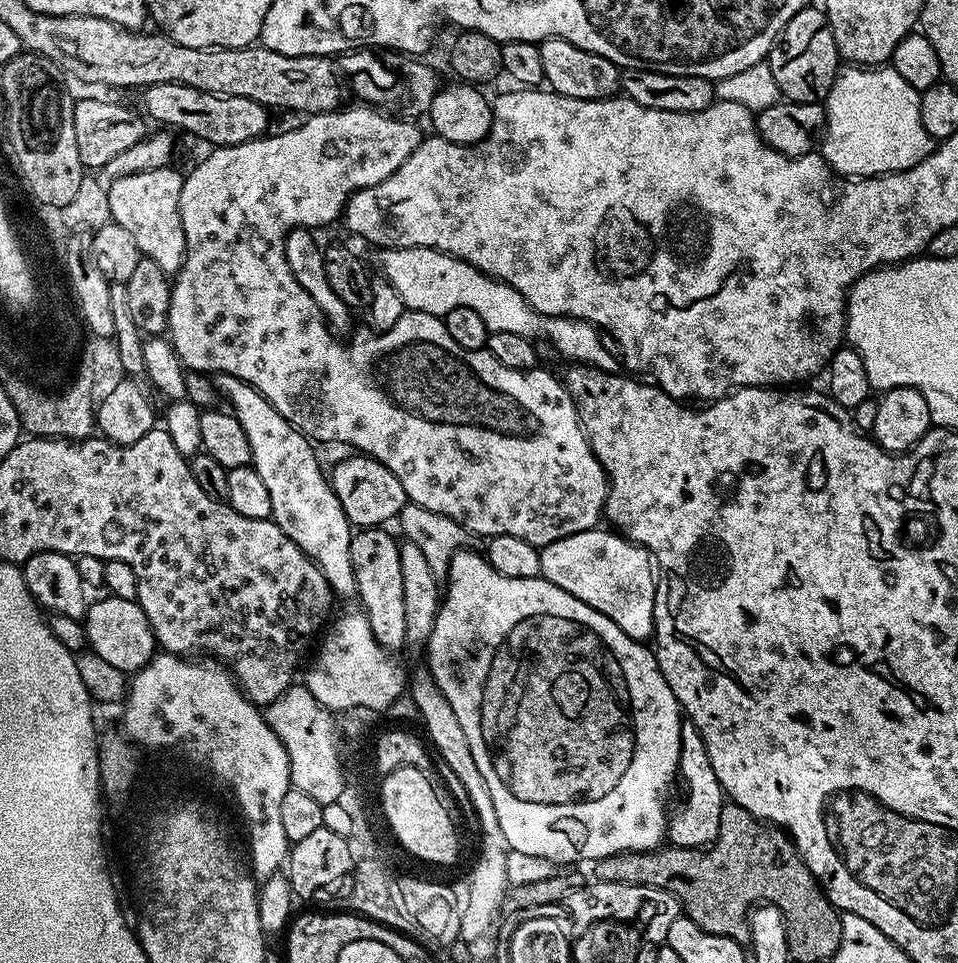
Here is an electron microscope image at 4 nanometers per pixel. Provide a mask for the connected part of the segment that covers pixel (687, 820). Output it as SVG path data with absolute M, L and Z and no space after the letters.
M691 722L680 725L678 776L681 781L684 779L684 801L676 813L674 811L671 813L667 839L678 848L707 848L716 840L726 797L724 788L718 782L718 774L714 774L714 766L710 766L710 754L706 750L706 742L702 742L702 734Z

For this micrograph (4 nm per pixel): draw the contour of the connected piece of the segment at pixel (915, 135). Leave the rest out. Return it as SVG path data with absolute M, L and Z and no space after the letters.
M891 66L845 67L837 72L834 86L823 106L822 155L833 173L841 177L863 178L883 176L885 172L905 172L928 157L933 139L926 134L926 126L922 126L920 93L910 86L910 82L902 82L902 74L895 72Z

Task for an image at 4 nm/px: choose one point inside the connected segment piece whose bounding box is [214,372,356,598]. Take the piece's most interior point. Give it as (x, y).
(303, 503)

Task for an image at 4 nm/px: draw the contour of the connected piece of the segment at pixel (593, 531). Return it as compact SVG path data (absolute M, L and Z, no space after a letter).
M597 526L550 542L540 549L540 575L574 594L574 598L582 598L586 606L594 606L594 610L606 614L630 638L644 642L647 636L649 639L653 635L658 579L654 561L647 548L625 538L619 531Z

